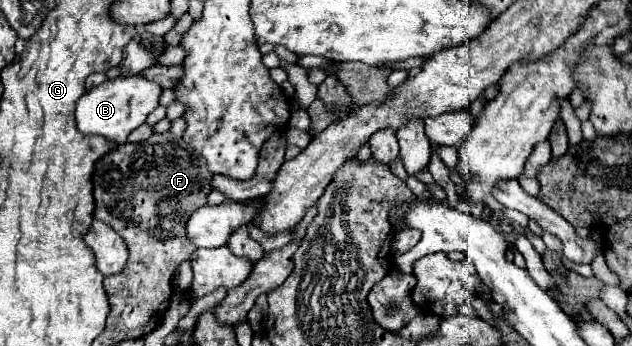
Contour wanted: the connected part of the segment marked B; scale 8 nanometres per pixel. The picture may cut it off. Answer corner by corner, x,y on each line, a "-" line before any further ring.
118,76
116,80
106,80
104,84
88,90
76,104
76,122
82,134
100,134
116,144
124,144
128,134
142,126
148,114
160,104
162,86
150,82
142,76

